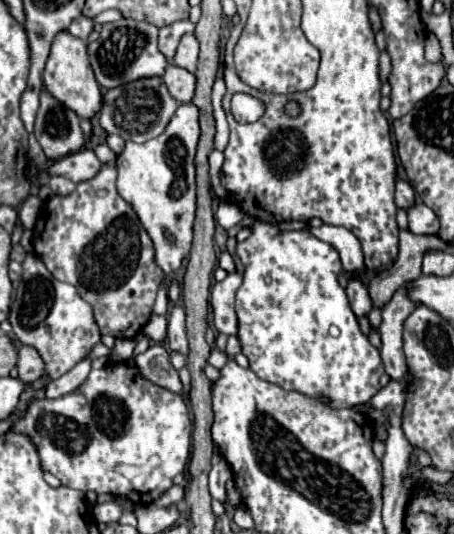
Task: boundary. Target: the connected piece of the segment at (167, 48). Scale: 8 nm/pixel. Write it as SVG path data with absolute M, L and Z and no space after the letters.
M176 21L172 25L166 25L160 29L160 39L158 39L158 47L160 51L166 55L168 61L172 61L174 53L176 53L176 47L182 39L182 35L194 31L194 25L190 21Z

